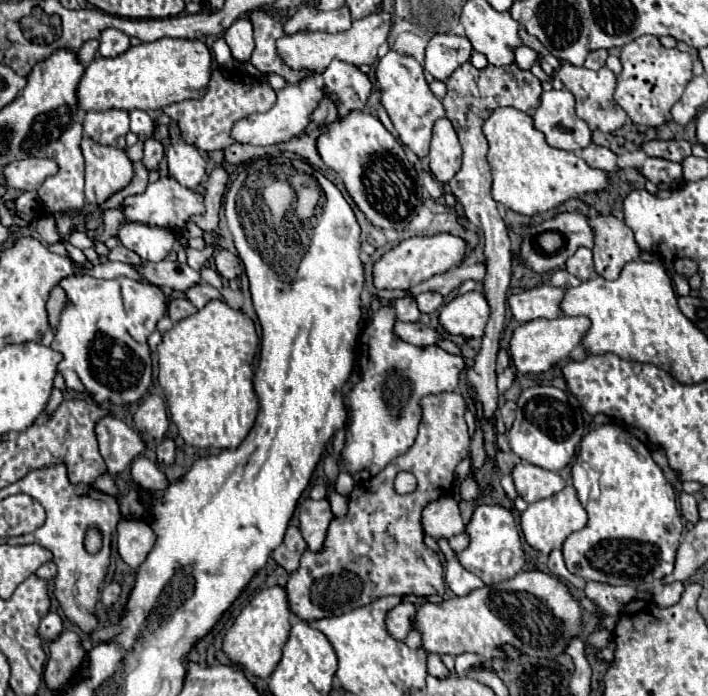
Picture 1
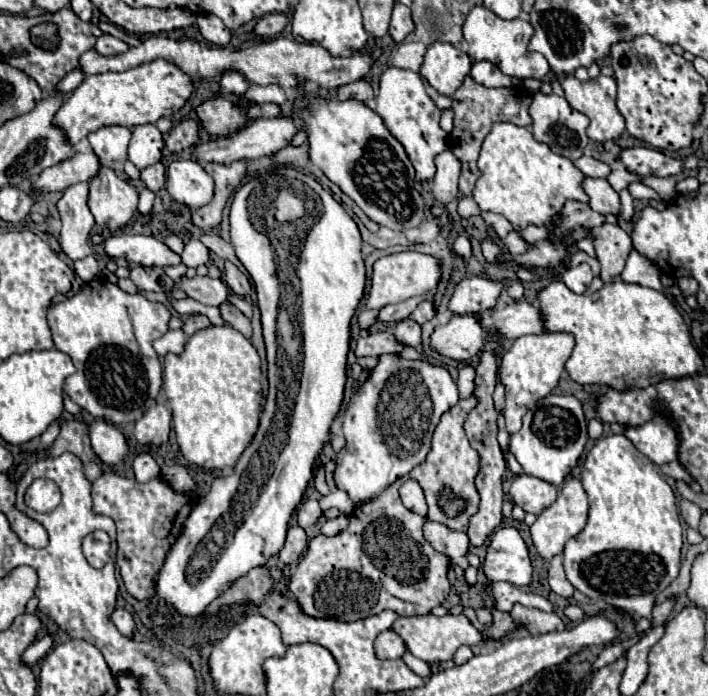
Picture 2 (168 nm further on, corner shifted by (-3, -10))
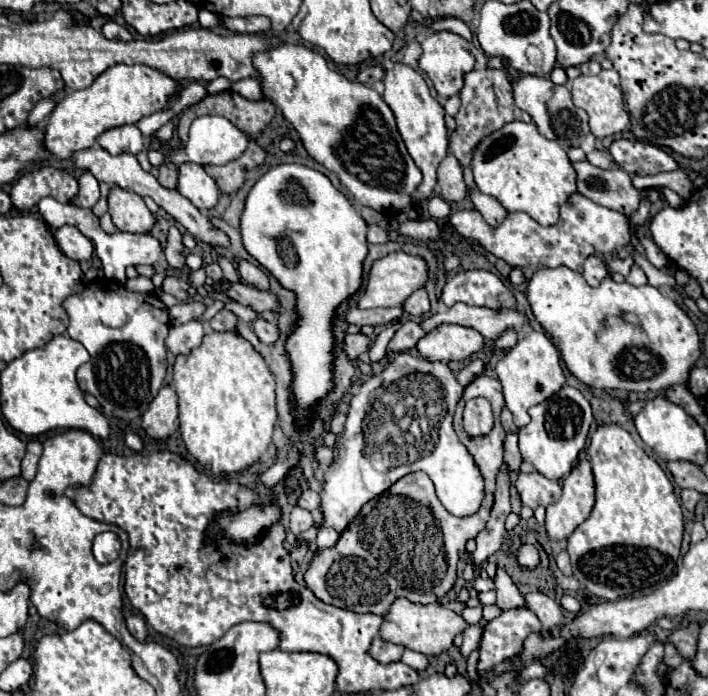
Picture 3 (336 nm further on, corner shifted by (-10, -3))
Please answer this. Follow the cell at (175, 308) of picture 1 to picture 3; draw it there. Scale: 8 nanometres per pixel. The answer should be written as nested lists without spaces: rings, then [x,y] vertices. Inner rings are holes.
[[[221,310],[221,312],[217,312],[213,316],[213,320],[209,324],[217,332],[233,332],[233,334],[237,334],[237,322],[239,322],[239,318],[233,312]]]

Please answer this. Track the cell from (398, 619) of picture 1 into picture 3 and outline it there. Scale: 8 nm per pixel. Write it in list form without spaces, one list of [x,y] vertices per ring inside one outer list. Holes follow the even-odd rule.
[[[373,638],[371,646],[369,646],[369,656],[373,656],[377,662],[381,664],[391,664],[391,662],[399,662],[403,656],[403,646],[385,642],[381,638]]]

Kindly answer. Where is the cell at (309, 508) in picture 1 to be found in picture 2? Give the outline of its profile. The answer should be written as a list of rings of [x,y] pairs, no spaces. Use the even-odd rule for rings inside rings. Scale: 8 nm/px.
[[[314,499],[304,501],[304,503],[298,507],[296,517],[298,517],[298,525],[300,525],[302,529],[306,529],[306,527],[310,527],[310,525],[316,525],[318,519],[322,517],[322,511],[320,511],[320,507],[318,507],[318,501],[314,501]]]

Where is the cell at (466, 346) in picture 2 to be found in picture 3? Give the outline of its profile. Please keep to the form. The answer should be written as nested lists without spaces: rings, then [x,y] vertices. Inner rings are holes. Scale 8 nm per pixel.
[[[443,324],[417,342],[419,354],[429,362],[465,360],[483,348],[485,340],[473,328]]]

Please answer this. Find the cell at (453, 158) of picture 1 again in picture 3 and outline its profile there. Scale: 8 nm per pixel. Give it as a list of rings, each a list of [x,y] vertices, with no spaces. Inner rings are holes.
[[[455,156],[447,158],[437,168],[437,180],[441,186],[441,198],[447,202],[461,202],[467,196],[467,186],[463,182],[463,170]]]

